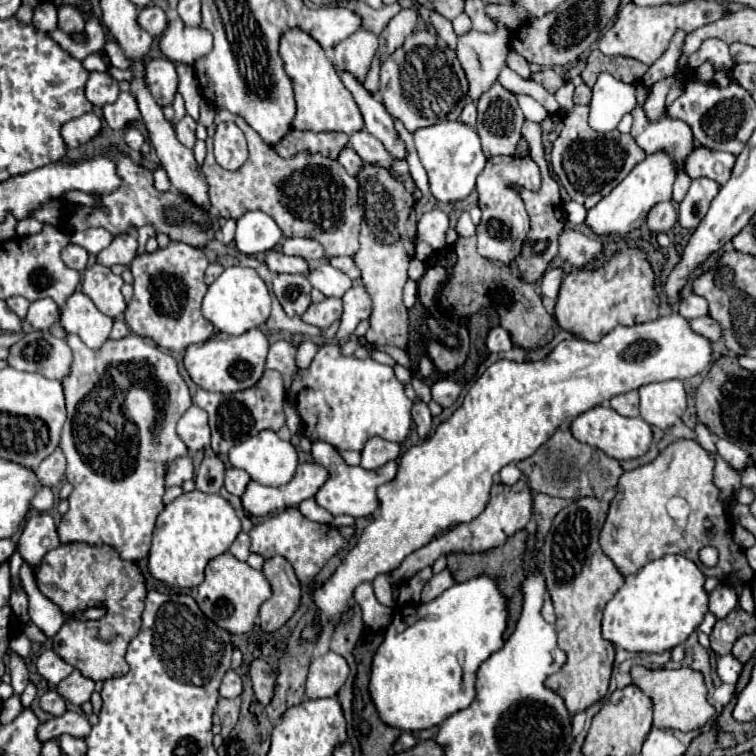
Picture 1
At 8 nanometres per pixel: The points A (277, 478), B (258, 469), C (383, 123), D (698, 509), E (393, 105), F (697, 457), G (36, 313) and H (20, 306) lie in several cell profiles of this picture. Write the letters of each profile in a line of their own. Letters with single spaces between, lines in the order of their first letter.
A B
C
D F
E
G
H

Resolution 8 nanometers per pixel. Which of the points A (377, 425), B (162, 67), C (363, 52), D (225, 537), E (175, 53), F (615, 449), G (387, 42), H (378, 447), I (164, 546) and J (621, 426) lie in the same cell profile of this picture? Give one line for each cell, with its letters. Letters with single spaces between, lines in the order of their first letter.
A
B
C
D I
E
F J
G
H

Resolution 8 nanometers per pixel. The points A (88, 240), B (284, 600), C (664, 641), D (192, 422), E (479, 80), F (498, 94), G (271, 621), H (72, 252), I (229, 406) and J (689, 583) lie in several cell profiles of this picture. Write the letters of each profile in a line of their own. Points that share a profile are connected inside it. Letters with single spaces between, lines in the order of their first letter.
A
B G
C J
D
E
F
H
I

